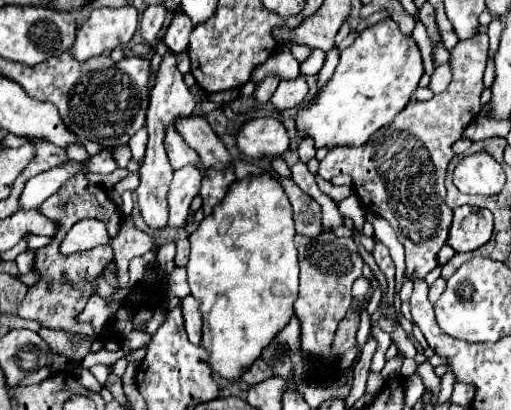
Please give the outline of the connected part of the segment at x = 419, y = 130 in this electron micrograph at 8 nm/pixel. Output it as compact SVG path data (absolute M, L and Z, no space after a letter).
M478 33L468 39L468 43L458 43L450 53L454 77L444 93L434 95L426 103L412 99L408 107L388 123L388 127L376 131L376 135L372 135L362 147L332 147L320 161L318 175L322 179L348 173L362 203L392 225L398 241L406 249L406 279L410 281L424 279L438 265L436 255L448 239L452 209L446 205L444 177L448 163L454 157L454 141L462 137L464 127L476 117L476 113L480 113L486 57L486 33Z

